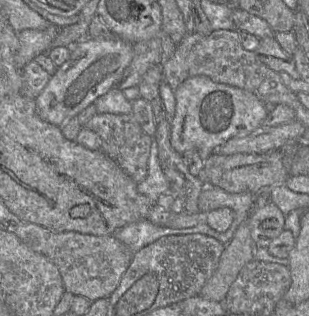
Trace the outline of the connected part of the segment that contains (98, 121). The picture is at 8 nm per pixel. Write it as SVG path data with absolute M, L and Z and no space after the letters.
M96 113L83 127L94 131L101 139L101 151L114 160L137 184L148 173L148 160L153 137L146 134L131 113Z

